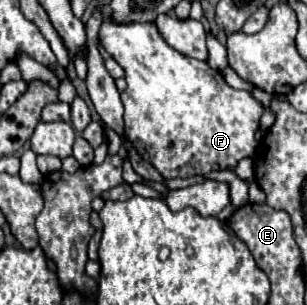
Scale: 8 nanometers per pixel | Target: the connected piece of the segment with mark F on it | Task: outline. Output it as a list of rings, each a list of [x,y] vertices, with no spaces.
[[[106,16],[100,28],[100,44],[126,72],[128,86],[122,92],[124,136],[164,178],[190,178],[212,170],[236,168],[242,158],[254,154],[258,146],[254,132],[258,130],[264,108],[250,96],[250,92],[228,86],[222,72],[212,70],[206,62],[182,56],[162,40],[152,22],[116,24]]]

